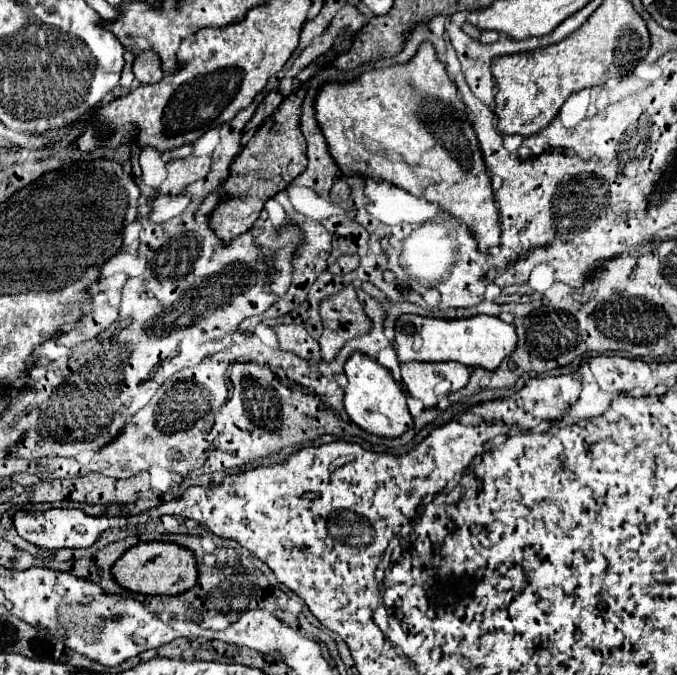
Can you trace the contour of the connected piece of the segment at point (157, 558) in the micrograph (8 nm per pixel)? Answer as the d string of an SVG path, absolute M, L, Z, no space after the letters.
M137 543L113 565L111 573L115 581L129 591L145 595L179 595L197 583L197 559L191 549L181 549L177 543Z

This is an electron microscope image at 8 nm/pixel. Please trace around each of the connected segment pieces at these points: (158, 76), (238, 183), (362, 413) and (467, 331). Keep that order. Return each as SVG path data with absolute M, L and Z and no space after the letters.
M141 53L133 63L133 75L137 83L157 83L165 77L155 53Z
M301 87L295 95L285 97L279 109L265 121L265 125L259 127L259 131L249 139L243 151L235 157L231 165L231 175L225 181L225 191L231 195L231 201L219 203L219 207L211 215L211 227L215 229L217 237L221 237L223 241L231 241L235 235L249 231L255 219L259 217L265 201L275 197L297 175L305 171L307 167L305 139L299 131L303 97L305 97L305 87Z
M353 353L345 361L343 369L349 381L345 389L343 405L353 423L357 423L361 429L369 433L383 435L383 437L397 437L413 425L411 415L405 405L405 393L401 391L401 387L397 385L389 369L379 365L375 359L365 357L365 353Z
M399 315L395 321L395 351L399 361L459 361L467 367L485 367L489 371L497 369L499 363L515 349L517 335L513 325L503 323L493 315L473 315L463 319L437 319L437 317L421 317L421 315Z

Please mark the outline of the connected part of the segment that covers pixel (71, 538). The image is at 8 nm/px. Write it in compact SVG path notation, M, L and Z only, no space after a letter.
M53 507L53 509L47 509L47 511L17 511L15 517L13 517L13 525L17 529L17 533L41 547L41 549L61 549L61 547L89 547L95 543L95 539L107 529L107 527L113 527L113 525L127 525L127 519L123 519L125 523L121 523L121 519L113 517L91 517L87 513L83 513L81 509L59 509L59 507Z

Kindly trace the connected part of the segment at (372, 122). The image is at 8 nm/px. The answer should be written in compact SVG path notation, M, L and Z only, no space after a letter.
M429 41L417 49L409 65L367 69L349 83L325 81L313 109L343 175L369 175L435 201L469 225L483 253L499 245L499 213L479 141L465 103Z

